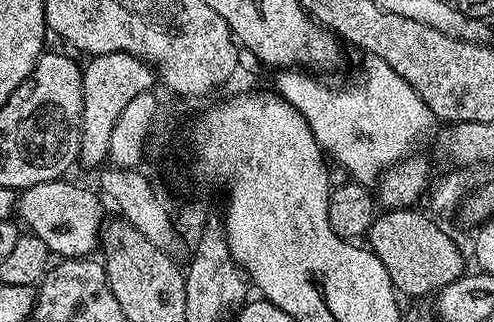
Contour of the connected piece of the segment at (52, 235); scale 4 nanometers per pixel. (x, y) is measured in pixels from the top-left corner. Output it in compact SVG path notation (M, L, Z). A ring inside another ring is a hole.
M61 177L23 188L18 195L18 219L31 234L46 241L53 256L83 259L91 256L92 250L100 247L102 199L95 190L87 191L76 183L67 183L68 181Z

